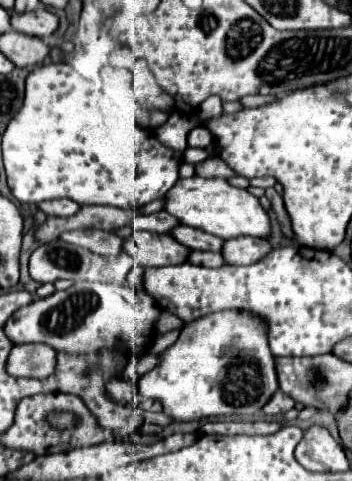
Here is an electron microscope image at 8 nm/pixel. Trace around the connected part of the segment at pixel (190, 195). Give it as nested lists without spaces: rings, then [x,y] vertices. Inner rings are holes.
[[[202,176],[180,178],[176,186],[168,190],[164,210],[176,216],[180,224],[204,230],[222,240],[236,236],[266,238],[270,234],[270,218],[266,210],[260,206],[258,198],[252,196],[248,190],[228,184],[222,178],[202,178]]]

